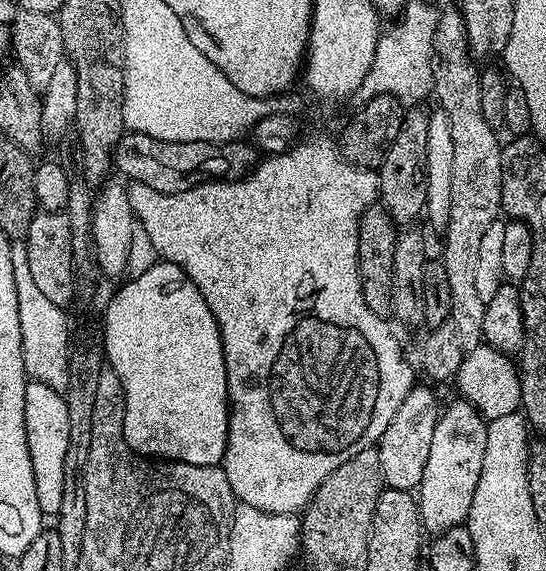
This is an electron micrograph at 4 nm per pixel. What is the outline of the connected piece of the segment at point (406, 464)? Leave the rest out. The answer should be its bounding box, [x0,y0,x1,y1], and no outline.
[376,384,440,491]

